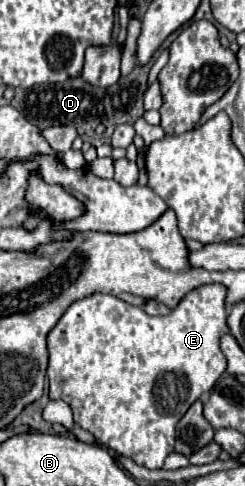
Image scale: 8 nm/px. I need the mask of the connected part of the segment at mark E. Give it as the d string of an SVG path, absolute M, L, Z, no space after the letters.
M205 284L195 288L193 292L189 292L177 308L173 308L173 312L169 316L149 316L143 308L131 306L123 300L119 300L113 294L91 294L87 298L75 300L67 312L61 316L61 320L57 322L57 326L49 332L47 336L47 348L49 348L49 368L47 368L47 378L49 378L49 398L51 400L63 400L71 406L73 410L73 418L75 424L81 426L83 430L89 430L103 446L129 456L133 462L137 462L139 466L145 468L161 468L163 460L167 458L167 454L173 452L173 444L175 444L175 426L177 422L183 418L183 414L189 410L189 406L199 400L201 396L209 394L211 388L215 386L215 382L219 380L219 376L225 372L227 368L227 360L219 348L219 338L227 332L227 310L225 310L225 288L221 284Z

